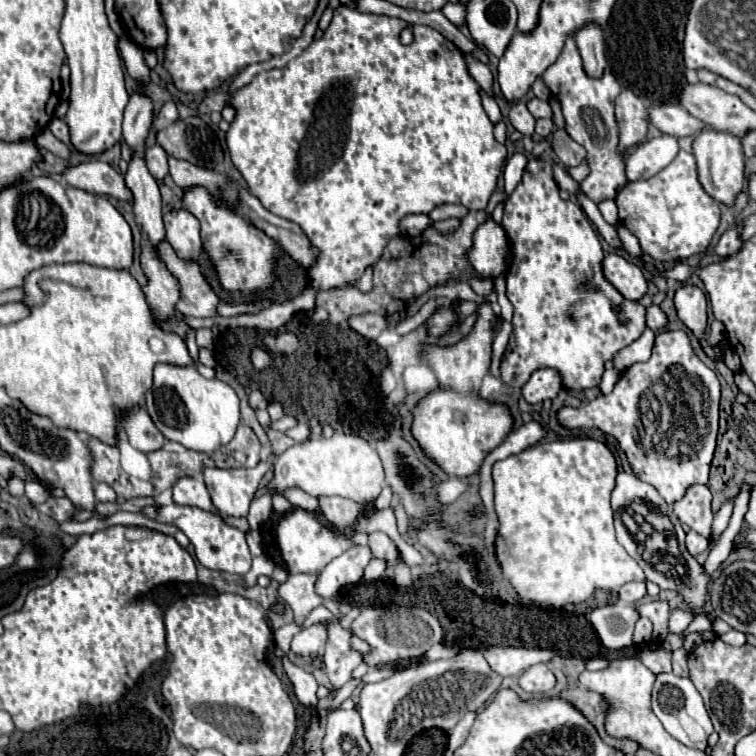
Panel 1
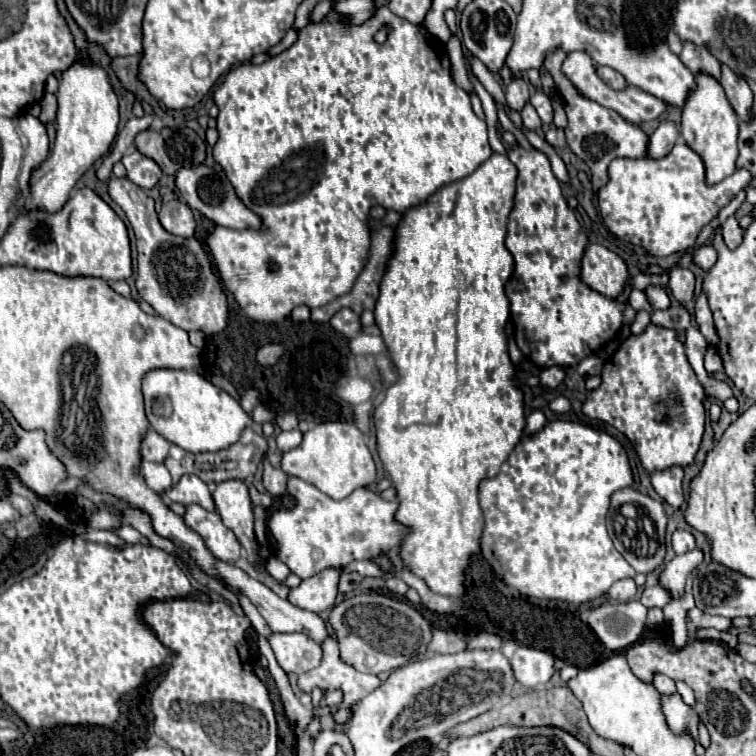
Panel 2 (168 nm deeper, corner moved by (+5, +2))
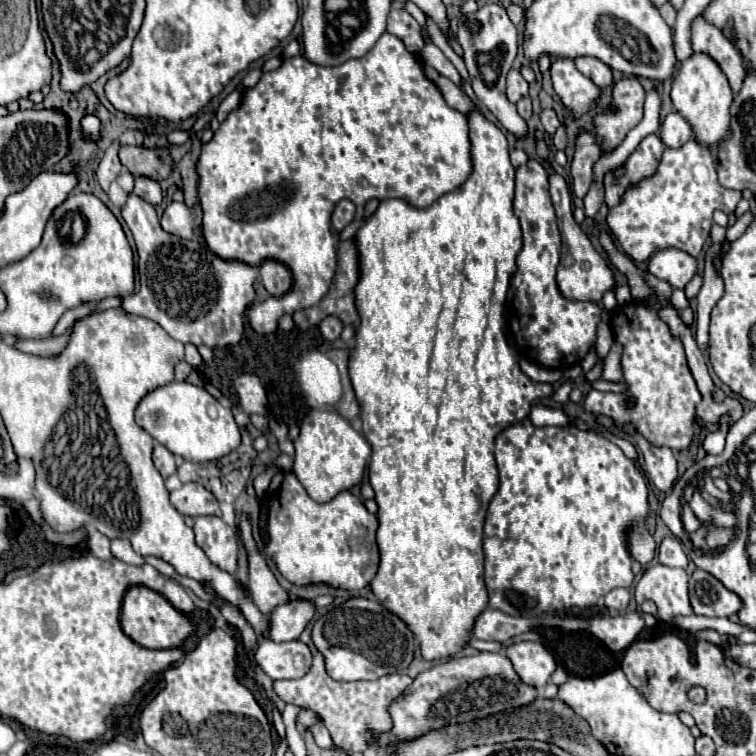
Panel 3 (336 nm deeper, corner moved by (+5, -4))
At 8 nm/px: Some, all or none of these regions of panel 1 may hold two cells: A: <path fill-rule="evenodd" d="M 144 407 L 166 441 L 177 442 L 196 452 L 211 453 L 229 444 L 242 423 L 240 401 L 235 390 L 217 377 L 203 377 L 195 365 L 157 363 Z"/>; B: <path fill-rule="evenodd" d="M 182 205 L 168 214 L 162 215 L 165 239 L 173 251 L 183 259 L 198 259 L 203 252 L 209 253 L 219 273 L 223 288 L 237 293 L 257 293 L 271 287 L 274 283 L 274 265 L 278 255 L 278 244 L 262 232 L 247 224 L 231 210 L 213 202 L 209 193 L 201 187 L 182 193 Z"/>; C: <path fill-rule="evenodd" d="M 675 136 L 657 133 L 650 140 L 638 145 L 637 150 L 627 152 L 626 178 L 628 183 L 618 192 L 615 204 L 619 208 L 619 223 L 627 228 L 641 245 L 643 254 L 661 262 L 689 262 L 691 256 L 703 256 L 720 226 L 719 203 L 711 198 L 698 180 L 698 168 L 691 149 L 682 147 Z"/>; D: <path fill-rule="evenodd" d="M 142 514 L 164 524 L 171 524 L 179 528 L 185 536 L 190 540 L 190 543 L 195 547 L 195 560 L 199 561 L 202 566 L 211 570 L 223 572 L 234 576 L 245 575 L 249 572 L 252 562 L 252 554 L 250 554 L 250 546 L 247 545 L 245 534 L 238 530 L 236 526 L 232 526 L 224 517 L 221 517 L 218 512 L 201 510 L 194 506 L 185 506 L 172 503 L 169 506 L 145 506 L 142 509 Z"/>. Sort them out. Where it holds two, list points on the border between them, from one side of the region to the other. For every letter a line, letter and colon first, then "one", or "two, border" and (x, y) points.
A: one
B: two, border (181, 205), (199, 223), (199, 236), (203, 251)
C: two, border (682, 147), (670, 162), (653, 175), (645, 179), (628, 181)
D: one

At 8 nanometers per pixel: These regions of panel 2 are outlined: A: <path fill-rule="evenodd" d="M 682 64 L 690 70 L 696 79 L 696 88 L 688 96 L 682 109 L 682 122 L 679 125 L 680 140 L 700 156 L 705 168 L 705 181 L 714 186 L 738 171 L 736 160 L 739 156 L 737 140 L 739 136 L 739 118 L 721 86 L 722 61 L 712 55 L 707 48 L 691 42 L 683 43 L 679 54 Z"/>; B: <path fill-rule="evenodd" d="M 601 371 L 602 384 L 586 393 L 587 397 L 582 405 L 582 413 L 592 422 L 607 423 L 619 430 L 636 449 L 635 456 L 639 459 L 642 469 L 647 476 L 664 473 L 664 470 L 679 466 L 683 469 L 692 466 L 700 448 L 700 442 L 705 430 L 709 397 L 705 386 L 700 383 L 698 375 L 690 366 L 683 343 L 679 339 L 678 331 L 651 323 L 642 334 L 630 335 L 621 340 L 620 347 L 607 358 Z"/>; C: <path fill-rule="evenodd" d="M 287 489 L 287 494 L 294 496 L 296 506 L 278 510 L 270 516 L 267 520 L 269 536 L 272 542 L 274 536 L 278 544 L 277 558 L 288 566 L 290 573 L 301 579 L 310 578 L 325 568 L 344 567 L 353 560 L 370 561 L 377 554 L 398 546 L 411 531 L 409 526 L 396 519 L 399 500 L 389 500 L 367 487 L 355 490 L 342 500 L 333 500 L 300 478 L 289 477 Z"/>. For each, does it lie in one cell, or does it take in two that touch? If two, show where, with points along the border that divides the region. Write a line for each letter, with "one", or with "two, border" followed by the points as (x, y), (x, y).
A: two, border (695, 77), (699, 73), (705, 73), (720, 83)
B: one
C: one

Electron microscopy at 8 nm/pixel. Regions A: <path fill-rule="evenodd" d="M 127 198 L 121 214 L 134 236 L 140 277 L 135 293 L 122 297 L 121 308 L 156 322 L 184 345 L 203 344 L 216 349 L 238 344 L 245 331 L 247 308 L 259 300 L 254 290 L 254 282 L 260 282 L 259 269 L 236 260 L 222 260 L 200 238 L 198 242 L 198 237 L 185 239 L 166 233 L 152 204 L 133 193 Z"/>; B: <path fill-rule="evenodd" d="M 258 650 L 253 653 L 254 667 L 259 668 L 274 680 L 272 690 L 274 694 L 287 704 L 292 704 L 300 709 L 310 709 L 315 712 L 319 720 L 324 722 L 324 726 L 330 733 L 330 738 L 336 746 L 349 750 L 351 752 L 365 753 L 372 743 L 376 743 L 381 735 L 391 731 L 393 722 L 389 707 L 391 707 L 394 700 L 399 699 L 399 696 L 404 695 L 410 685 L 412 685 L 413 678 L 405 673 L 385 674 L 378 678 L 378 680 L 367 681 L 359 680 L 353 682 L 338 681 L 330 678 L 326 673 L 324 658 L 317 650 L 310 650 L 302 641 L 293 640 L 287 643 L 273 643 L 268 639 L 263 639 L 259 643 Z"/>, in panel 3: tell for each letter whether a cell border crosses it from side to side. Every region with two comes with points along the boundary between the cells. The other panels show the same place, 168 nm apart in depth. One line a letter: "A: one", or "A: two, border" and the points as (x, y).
A: one
B: two, border (312, 653), (311, 662), (301, 676), (274, 680)

